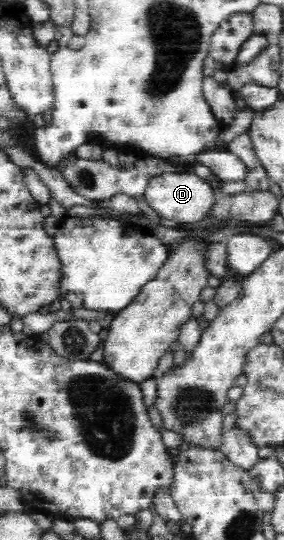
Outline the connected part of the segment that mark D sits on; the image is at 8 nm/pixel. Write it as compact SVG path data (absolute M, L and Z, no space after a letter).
M180 167L151 178L143 195L146 202L156 210L161 218L175 220L179 224L192 224L202 220L216 203L214 188L206 180L198 177L196 173Z

